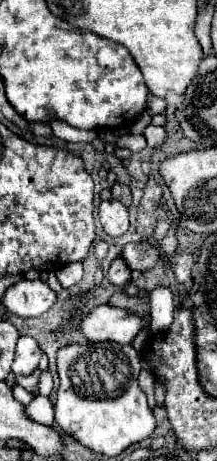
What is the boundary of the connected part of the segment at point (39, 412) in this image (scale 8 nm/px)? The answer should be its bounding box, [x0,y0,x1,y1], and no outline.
[26,395,54,425]

